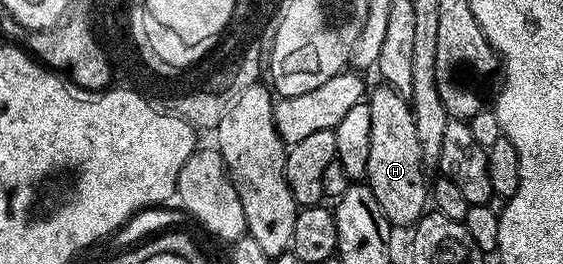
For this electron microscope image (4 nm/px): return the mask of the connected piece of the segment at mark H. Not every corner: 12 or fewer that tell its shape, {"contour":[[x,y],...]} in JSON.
{"contour":[[379,84],[365,184],[392,227],[429,206],[411,103]]}

